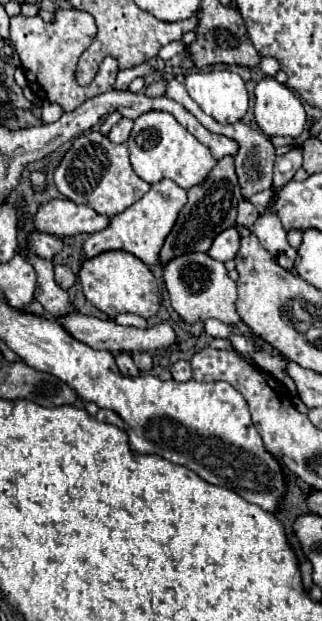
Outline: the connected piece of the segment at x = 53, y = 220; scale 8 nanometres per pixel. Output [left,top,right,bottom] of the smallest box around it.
[34,199,110,237]

